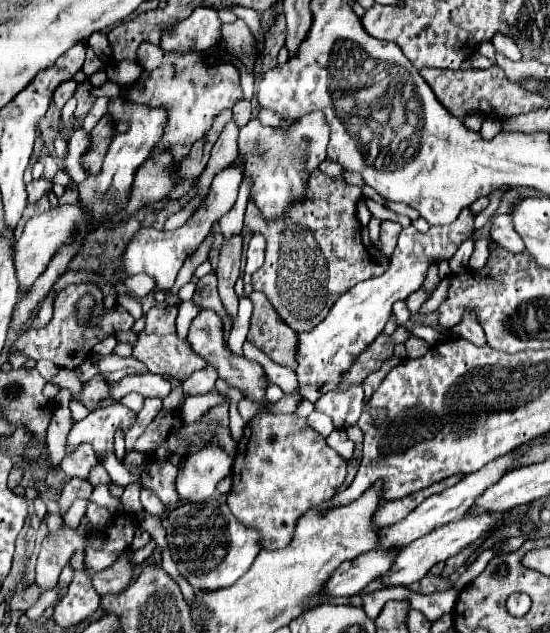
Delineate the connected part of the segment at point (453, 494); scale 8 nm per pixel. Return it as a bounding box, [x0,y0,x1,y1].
[380,444,526,546]

